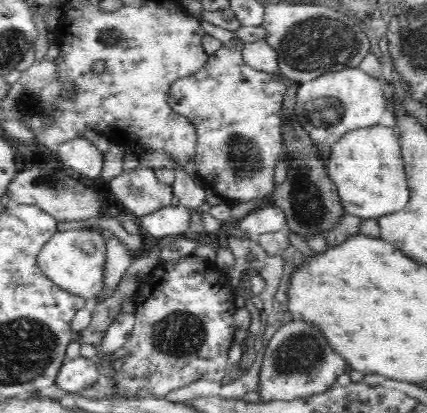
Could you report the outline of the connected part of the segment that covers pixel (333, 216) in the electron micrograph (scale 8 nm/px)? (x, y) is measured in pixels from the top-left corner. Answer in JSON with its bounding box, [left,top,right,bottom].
[230,121,347,241]

